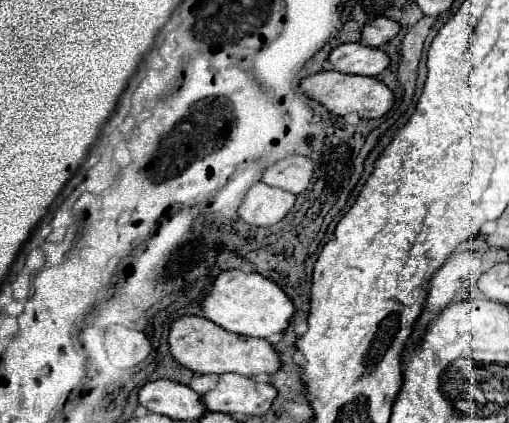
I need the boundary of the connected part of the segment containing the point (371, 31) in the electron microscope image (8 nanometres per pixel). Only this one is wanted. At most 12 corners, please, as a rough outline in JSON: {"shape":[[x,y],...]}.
{"shape":[[377,17],[361,31],[363,43],[387,45],[401,25],[389,17]]}

